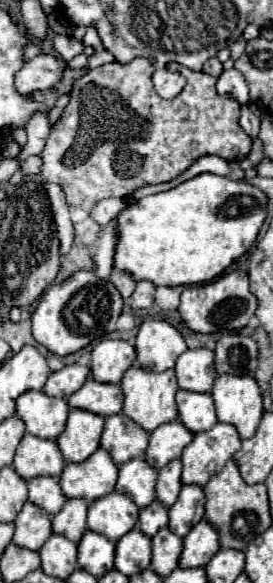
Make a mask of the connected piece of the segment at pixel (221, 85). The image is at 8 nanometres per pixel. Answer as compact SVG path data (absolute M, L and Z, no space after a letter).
M236 69L222 71L222 75L216 81L216 91L218 91L218 95L228 95L228 97L236 99L240 105L248 105L248 101L250 101L244 75L240 75L240 71L236 71Z

